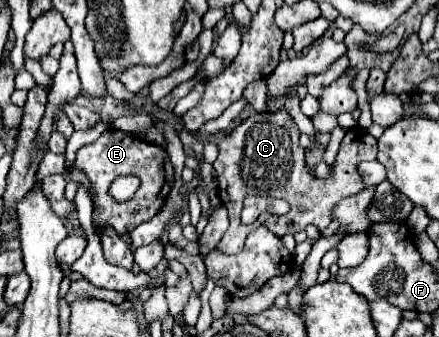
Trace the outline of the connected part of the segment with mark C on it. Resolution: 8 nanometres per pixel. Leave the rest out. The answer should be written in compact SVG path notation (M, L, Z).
M282 107L278 111L274 111L272 115L268 115L268 119L264 117L256 117L256 121L244 121L242 125L238 125L230 135L222 137L218 147L220 147L220 155L218 159L214 161L214 169L218 171L218 195L224 203L224 207L228 209L228 215L230 215L230 227L226 231L226 235L222 237L222 241L218 243L218 251L224 251L226 255L234 255L234 253L240 253L242 247L236 247L236 225L240 225L240 197L244 195L270 195L270 197L282 197L290 203L290 213L286 213L282 219L278 219L278 227L280 227L280 233L278 237L284 237L288 233L298 233L298 231L304 231L308 227L308 223L314 223L318 227L318 231L324 231L330 221L332 221L332 207L336 207L336 203L342 199L342 197L348 197L348 195L356 195L358 191L364 189L364 183L360 179L360 173L356 171L358 163L362 161L374 161L376 159L376 153L378 153L378 147L376 147L376 139L368 133L368 131L359 131L352 128L346 132L344 136L342 147L338 151L338 157L336 157L336 163L332 165L332 169L338 169L334 171L332 179L324 181L324 179L316 179L308 173L308 167L306 167L306 161L304 161L304 149L300 149L300 143L298 143L298 135L300 131L296 131L296 123L292 121L292 117L288 115L288 111Z

